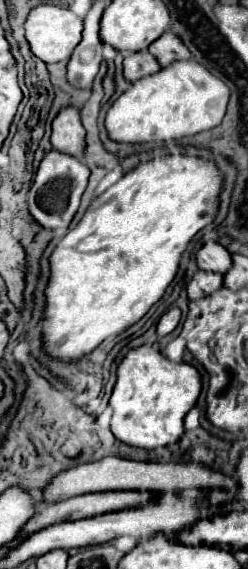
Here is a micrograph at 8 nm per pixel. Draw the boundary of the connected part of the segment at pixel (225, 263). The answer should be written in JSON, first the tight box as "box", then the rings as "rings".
{"box":[196,241,232,273],"rings":[[[208,241],[206,245],[202,245],[196,253],[196,263],[200,269],[204,271],[218,271],[218,273],[226,273],[232,267],[232,257],[230,253],[216,241]]]}

